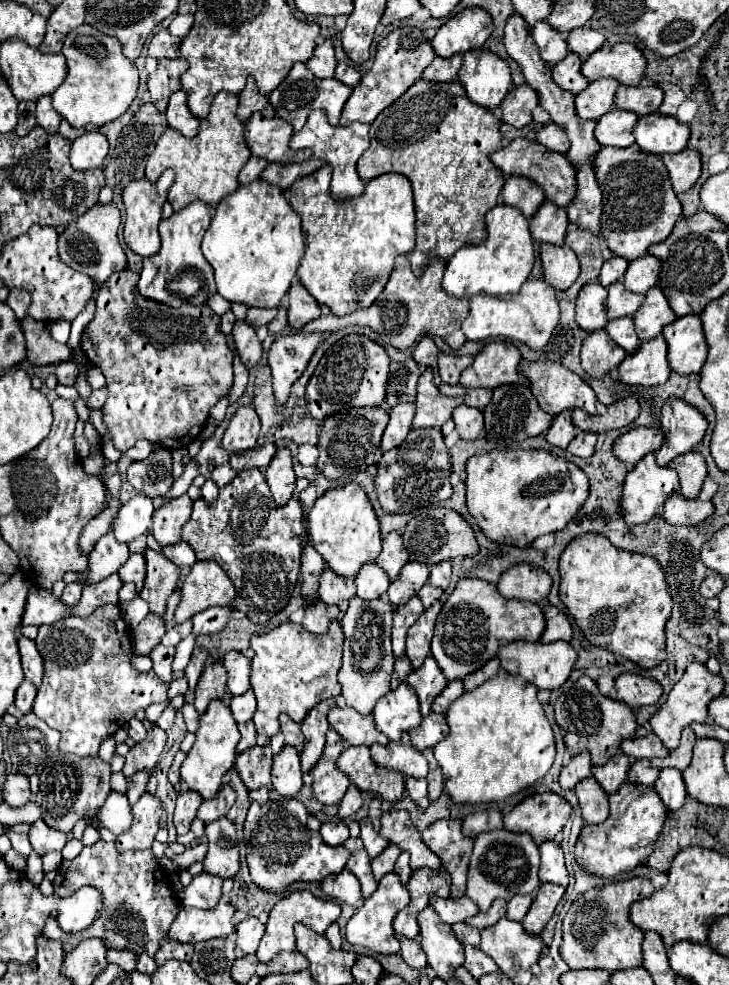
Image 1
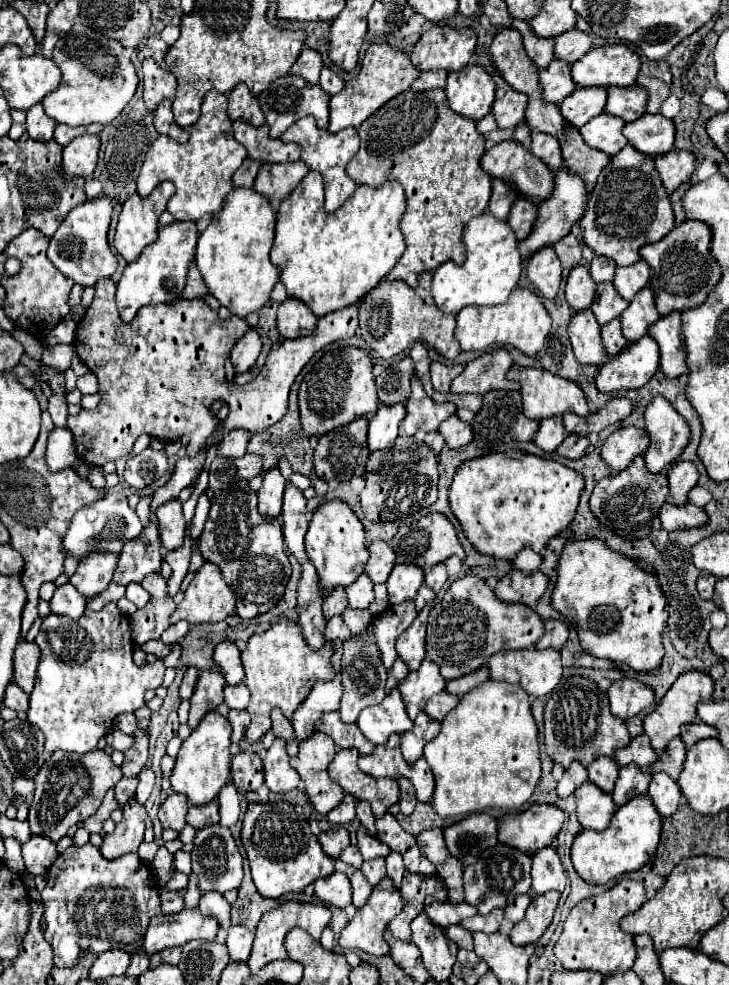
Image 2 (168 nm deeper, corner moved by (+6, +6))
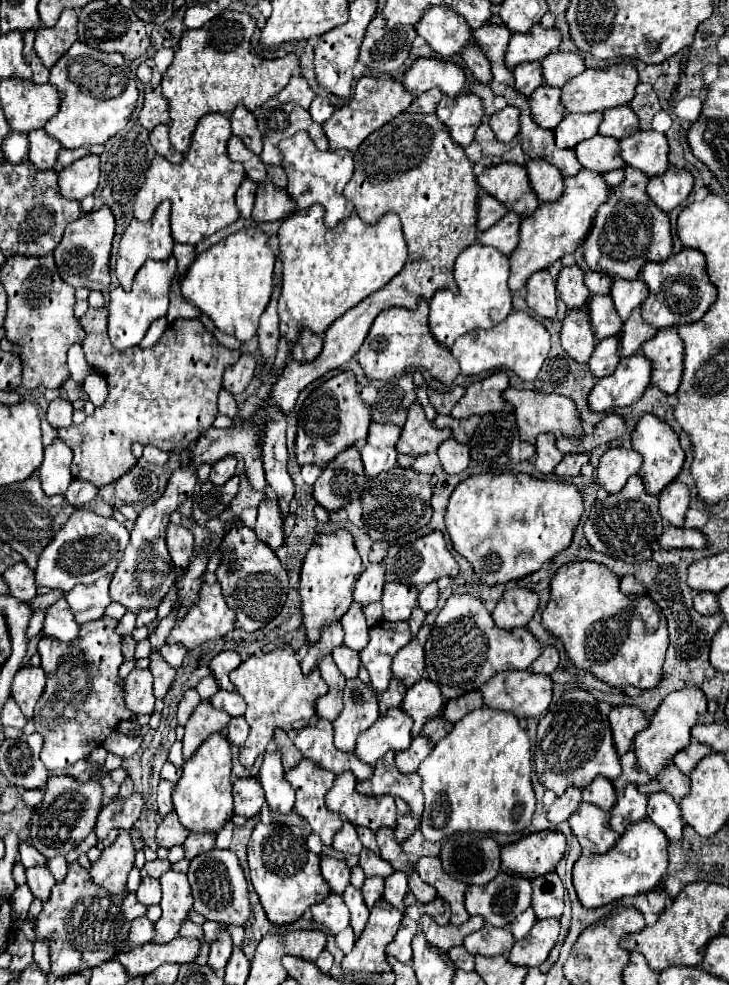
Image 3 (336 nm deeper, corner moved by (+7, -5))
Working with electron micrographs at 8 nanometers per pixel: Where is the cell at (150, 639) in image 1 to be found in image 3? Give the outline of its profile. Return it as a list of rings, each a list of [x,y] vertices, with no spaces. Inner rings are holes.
[[[135,667],[125,679],[125,701],[133,707],[137,715],[153,713],[155,695],[153,695],[153,681],[149,669]]]

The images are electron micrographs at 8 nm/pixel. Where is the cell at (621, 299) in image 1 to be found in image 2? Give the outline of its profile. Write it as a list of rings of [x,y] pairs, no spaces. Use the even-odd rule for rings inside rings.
[[[612,282],[598,284],[598,294],[596,294],[596,300],[592,302],[590,310],[594,312],[594,316],[600,322],[600,326],[604,326],[610,320],[618,318],[626,308],[628,308],[628,302],[618,296],[618,292],[616,292]]]

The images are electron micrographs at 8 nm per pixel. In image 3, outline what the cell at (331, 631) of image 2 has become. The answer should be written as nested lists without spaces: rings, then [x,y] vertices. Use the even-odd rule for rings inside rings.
[[[337,645],[333,649],[333,659],[347,679],[357,677],[357,671],[359,671],[359,653],[357,651],[351,651],[347,645]]]

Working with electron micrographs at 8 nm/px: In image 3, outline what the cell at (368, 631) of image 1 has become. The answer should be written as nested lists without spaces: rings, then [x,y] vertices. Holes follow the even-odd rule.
[[[355,677],[347,679],[343,701],[345,707],[341,715],[333,721],[335,747],[339,751],[353,751],[359,733],[369,729],[379,719],[377,693],[373,691],[371,685]]]

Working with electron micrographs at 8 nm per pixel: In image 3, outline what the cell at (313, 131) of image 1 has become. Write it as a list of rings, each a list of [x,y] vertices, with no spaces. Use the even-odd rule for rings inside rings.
[[[299,131],[293,137],[279,143],[279,151],[283,155],[283,167],[289,177],[287,191],[293,195],[297,209],[305,209],[313,203],[325,207],[325,225],[335,227],[341,219],[353,213],[353,203],[345,199],[343,187],[353,175],[353,153],[339,149],[339,151],[319,151],[315,143],[311,143],[307,131]]]

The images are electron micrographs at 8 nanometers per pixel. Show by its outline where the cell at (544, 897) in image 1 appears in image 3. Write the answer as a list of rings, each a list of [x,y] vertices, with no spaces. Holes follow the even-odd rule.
[[[537,919],[533,929],[521,939],[515,941],[509,961],[513,965],[525,965],[525,967],[539,967],[551,947],[557,943],[559,935],[559,919]]]

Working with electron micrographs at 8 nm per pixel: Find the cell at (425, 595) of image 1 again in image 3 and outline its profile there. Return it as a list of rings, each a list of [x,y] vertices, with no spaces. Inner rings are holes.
[[[415,607],[415,609],[413,609],[411,619],[409,619],[409,625],[411,625],[411,633],[413,633],[413,635],[419,631],[419,627],[421,627],[423,621],[425,621],[425,617],[427,617],[427,613],[425,613],[421,607]]]

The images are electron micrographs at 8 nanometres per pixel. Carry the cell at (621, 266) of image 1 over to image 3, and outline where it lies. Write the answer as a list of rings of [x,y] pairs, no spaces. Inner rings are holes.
[[[591,271],[591,273],[585,275],[585,283],[587,283],[587,287],[589,287],[589,291],[593,295],[609,295],[613,279],[607,277],[607,275],[603,275],[603,273]]]

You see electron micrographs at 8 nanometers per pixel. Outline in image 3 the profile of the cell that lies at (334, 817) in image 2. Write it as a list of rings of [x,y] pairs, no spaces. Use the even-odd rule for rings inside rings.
[[[343,823],[343,827],[341,827],[341,831],[335,835],[335,839],[333,839],[333,847],[337,849],[337,851],[341,851],[341,853],[353,853],[353,855],[359,855],[361,853],[361,841],[359,841],[359,837],[357,837],[357,833],[355,833],[355,825],[351,825],[351,823]]]

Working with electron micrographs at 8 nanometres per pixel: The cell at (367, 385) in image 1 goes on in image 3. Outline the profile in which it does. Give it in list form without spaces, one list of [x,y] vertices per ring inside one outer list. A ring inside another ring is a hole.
[[[343,371],[323,383],[319,383],[307,395],[299,413],[299,431],[295,441],[295,457],[299,465],[315,463],[325,467],[339,451],[345,447],[361,447],[367,439],[367,429],[371,425],[371,407],[359,397],[359,387],[353,371]]]

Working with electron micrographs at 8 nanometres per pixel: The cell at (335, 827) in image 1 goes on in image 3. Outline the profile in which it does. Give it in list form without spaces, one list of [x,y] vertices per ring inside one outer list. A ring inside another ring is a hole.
[[[321,855],[321,875],[331,885],[333,893],[343,893],[349,885],[349,867],[345,859]]]

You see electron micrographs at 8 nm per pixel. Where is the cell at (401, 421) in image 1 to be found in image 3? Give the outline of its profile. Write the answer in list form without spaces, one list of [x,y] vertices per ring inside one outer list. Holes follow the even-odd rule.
[[[371,423],[369,437],[365,447],[361,449],[365,475],[375,477],[383,471],[389,471],[397,463],[397,439],[401,435],[401,427],[393,423]]]

